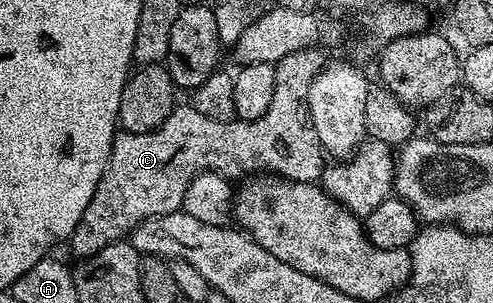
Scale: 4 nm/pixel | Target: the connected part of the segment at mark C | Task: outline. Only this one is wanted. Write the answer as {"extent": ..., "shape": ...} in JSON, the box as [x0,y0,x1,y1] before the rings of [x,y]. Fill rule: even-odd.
{"extent":[69,48,325,259],"shape":[[[308,48],[305,50],[298,50],[289,56],[285,56],[282,60],[274,63],[275,75],[277,76],[277,84],[273,84],[273,104],[269,104],[265,116],[257,116],[257,120],[249,120],[248,122],[240,122],[238,120],[233,122],[222,122],[221,120],[209,120],[209,116],[204,116],[203,113],[197,112],[194,105],[183,104],[176,105],[175,110],[165,120],[165,124],[161,124],[156,130],[149,132],[129,132],[125,129],[120,129],[115,135],[113,144],[111,145],[111,155],[107,161],[105,172],[101,176],[101,180],[97,184],[97,188],[93,192],[93,200],[89,200],[89,208],[85,208],[85,212],[81,216],[81,220],[77,224],[77,228],[72,232],[69,239],[69,247],[75,254],[79,254],[80,259],[91,257],[91,255],[101,252],[101,248],[105,248],[111,242],[124,241],[130,235],[131,231],[137,229],[145,220],[156,218],[157,216],[165,216],[166,214],[173,214],[183,209],[183,201],[185,200],[185,192],[189,188],[189,184],[199,174],[205,170],[211,170],[214,174],[221,174],[228,180],[243,180],[248,176],[258,176],[264,172],[273,174],[281,178],[288,178],[290,182],[314,182],[318,183],[323,177],[325,169],[325,151],[323,145],[319,143],[317,132],[311,123],[311,117],[307,111],[307,97],[309,96],[309,88],[313,84],[313,80],[318,76],[319,71],[323,69],[325,59],[319,48]]]}

